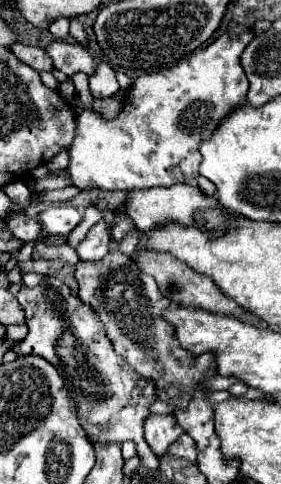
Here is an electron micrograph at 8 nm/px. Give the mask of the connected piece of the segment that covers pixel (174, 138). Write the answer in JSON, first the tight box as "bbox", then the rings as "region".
{"bbox":[68,24,254,190],"region":[[[242,24],[230,26],[218,40],[208,44],[206,48],[194,52],[172,68],[162,72],[152,72],[138,76],[124,98],[124,108],[118,118],[108,120],[102,118],[92,108],[84,108],[78,116],[76,138],[68,150],[70,154],[70,178],[74,186],[80,188],[100,188],[100,190],[146,190],[154,186],[174,186],[184,184],[198,176],[198,164],[202,162],[200,144],[210,140],[218,130],[220,122],[234,112],[236,108],[246,104],[248,94],[248,78],[240,64],[242,52],[248,42],[252,42],[254,30]]]}

